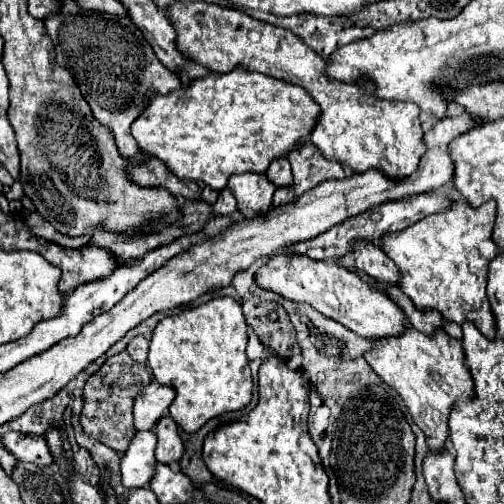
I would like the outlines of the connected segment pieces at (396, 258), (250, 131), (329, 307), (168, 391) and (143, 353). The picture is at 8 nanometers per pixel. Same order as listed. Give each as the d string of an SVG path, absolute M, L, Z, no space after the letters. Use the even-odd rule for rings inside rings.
M453 202L447 212L431 214L413 226L383 236L383 252L399 266L401 290L419 310L437 310L449 322L473 322L485 338L495 336L495 318L485 296L489 262L499 254L491 240L495 222L495 202L479 208Z
M235 68L229 74L191 80L189 88L173 90L167 96L151 96L149 106L131 124L131 134L143 152L163 160L175 176L203 182L213 190L223 190L229 176L243 172L265 172L273 160L299 148L311 134L319 114L319 104L315 104L301 86L275 80L259 72Z
M275 254L271 260L257 272L257 284L261 288L273 290L287 300L305 302L313 306L319 314L333 318L345 328L353 330L361 338L379 340L389 336L399 336L407 328L407 318L399 306L375 284L365 282L361 274L341 268L337 262L311 260L297 254Z
M149 382L135 398L133 420L137 430L153 430L155 422L165 414L169 404L175 400L175 388L159 382Z
M137 336L131 340L131 344L127 346L127 352L129 356L135 360L135 362L147 362L147 350L149 350L149 342L143 338L143 336Z

